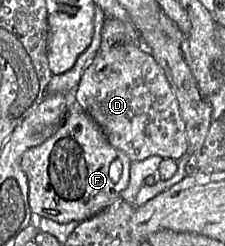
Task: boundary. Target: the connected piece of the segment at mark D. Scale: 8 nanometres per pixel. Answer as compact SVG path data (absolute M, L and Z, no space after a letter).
M113 45L109 51L99 49L93 62L84 71L75 89L76 102L98 124L108 142L125 153L131 161L142 161L150 156L179 160L187 152L185 123L177 98L163 69L145 46Z

